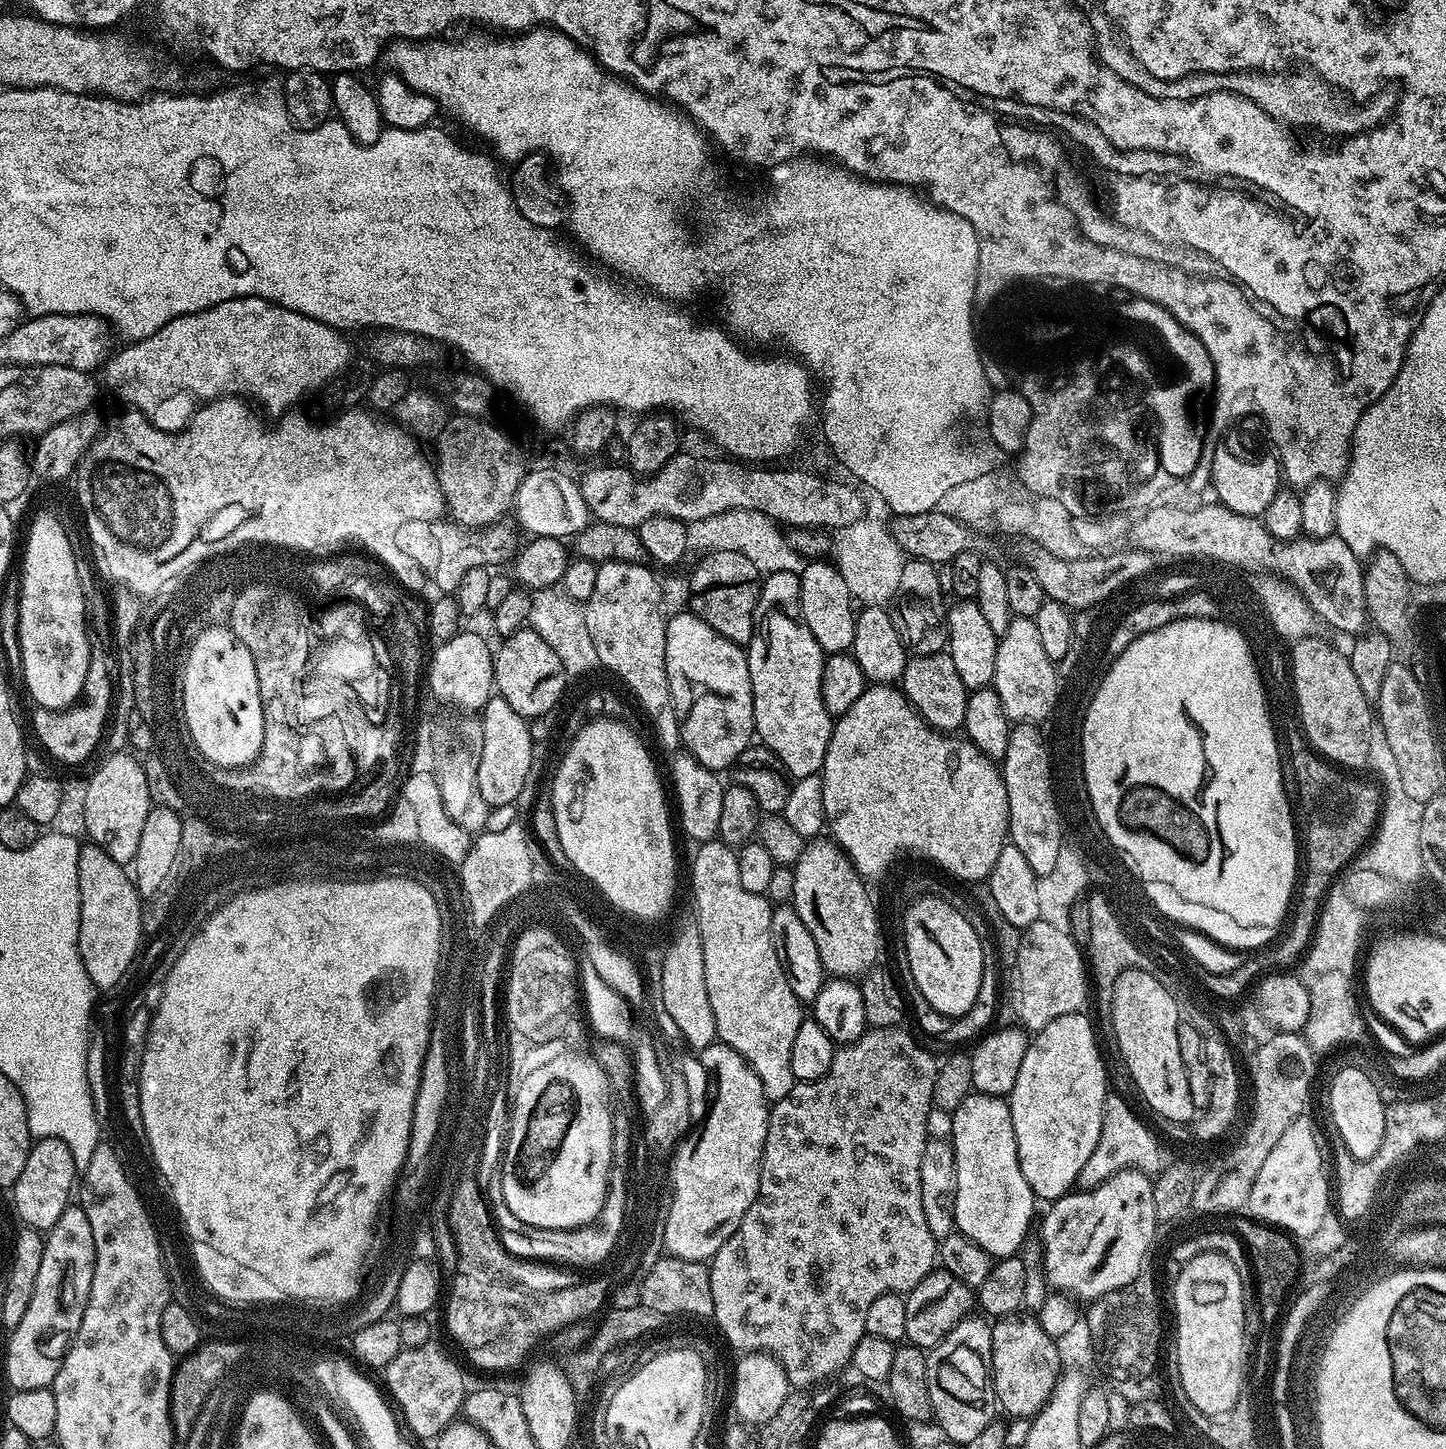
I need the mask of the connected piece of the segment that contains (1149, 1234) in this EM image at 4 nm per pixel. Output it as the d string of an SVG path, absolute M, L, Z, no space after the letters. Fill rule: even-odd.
M1127 1168L1097 1188L1091 1188L1089 1192L1073 1190L1067 1196L1051 1201L1047 1208L1039 1235L1044 1254L1044 1273L1057 1293L1071 1294L1076 1298L1081 1296L1084 1302L1091 1302L1126 1286L1138 1276L1140 1268L1145 1267L1158 1227L1154 1210L1154 1180L1149 1173Z

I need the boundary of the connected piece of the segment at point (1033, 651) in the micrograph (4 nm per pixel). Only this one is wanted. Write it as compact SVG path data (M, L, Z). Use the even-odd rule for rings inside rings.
M1017 616L1010 622L1010 626L1006 626L996 642L991 687L995 688L998 698L1002 698L1002 710L1006 710L1009 721L1033 720L1048 712L1055 695L1053 681L1057 678L1052 662L1050 658L1046 658L1046 649L1038 635L1038 626L1034 626L1032 618Z

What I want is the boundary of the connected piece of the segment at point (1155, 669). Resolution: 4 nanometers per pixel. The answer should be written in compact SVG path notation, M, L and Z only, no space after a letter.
M1200 619L1170 621L1160 629L1142 634L1126 646L1126 650L1104 673L1085 710L1081 758L1093 814L1109 842L1117 850L1122 850L1134 872L1144 872L1148 880L1164 880L1180 888L1184 896L1192 896L1192 900L1204 900L1204 904L1224 908L1224 912L1236 916L1236 920L1244 920L1244 924L1276 924L1276 920L1280 920L1280 912L1284 912L1284 900L1288 900L1288 884L1292 884L1292 824L1288 824L1291 808L1284 808L1289 793L1284 789L1284 776L1280 773L1281 745L1266 728L1265 701L1262 701L1259 691L1256 672L1249 664L1248 652L1244 651L1244 640L1240 640L1232 628L1203 624Z

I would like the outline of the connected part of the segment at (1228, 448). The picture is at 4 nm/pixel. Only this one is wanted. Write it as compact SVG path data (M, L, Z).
M1248 436L1241 440L1224 438L1216 444L1210 487L1218 492L1219 503L1234 514L1263 517L1266 506L1270 506L1274 494L1282 487L1282 465L1271 451L1268 452L1263 452Z

